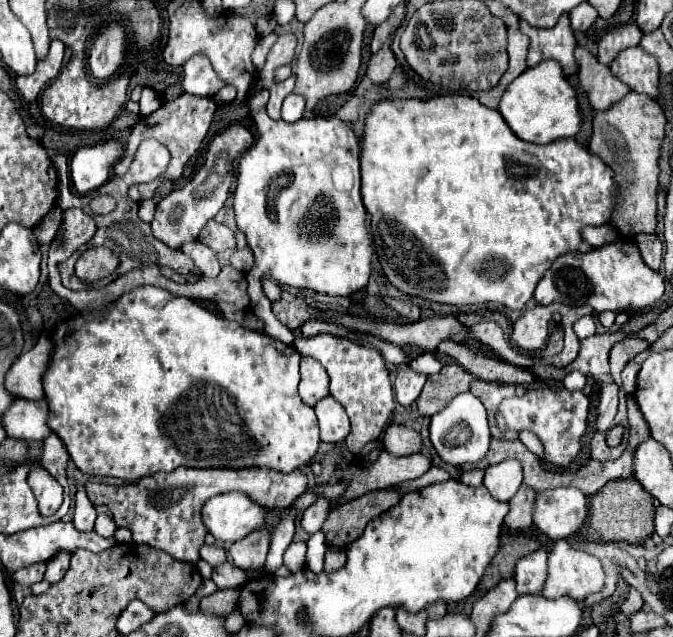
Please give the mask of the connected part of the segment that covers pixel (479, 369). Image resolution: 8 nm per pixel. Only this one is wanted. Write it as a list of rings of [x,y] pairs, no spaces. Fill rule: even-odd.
[[[444,340],[438,346],[438,352],[442,356],[454,358],[456,364],[466,368],[470,374],[474,374],[480,380],[492,380],[492,382],[500,382],[500,384],[522,384],[522,386],[528,386],[534,382],[534,376],[530,370],[520,368],[520,366],[512,366],[504,360],[478,356],[476,352],[468,350],[462,344],[456,344],[452,340]]]

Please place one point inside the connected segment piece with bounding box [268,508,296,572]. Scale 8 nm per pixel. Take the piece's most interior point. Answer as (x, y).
(283, 535)

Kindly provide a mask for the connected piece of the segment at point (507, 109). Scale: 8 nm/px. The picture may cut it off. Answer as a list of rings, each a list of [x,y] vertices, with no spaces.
[[[542,60],[542,64],[526,68],[526,72],[504,90],[498,112],[518,138],[534,144],[548,144],[556,138],[574,138],[580,126],[576,92],[564,78],[560,64],[554,60]]]

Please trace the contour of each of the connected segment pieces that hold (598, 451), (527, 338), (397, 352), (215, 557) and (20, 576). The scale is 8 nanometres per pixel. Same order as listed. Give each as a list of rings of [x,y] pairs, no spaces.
[[[596,432],[590,446],[592,446],[592,458],[594,460],[600,460],[600,462],[612,460],[612,448],[606,444],[606,434]]]
[[[534,306],[522,312],[514,324],[512,342],[522,350],[538,350],[548,338],[548,322],[552,320],[550,306]]]
[[[376,338],[376,350],[382,354],[382,358],[388,362],[388,364],[394,364],[394,366],[400,366],[400,364],[406,364],[412,360],[412,356],[408,356],[402,348],[390,344],[390,342],[384,342],[384,340],[378,340]]]
[[[202,546],[200,548],[200,558],[206,560],[212,568],[216,568],[216,566],[226,562],[226,550],[222,546]]]
[[[32,564],[32,566],[26,566],[18,572],[12,574],[12,578],[20,584],[20,586],[32,586],[40,580],[44,580],[44,572],[46,572],[46,564]]]

